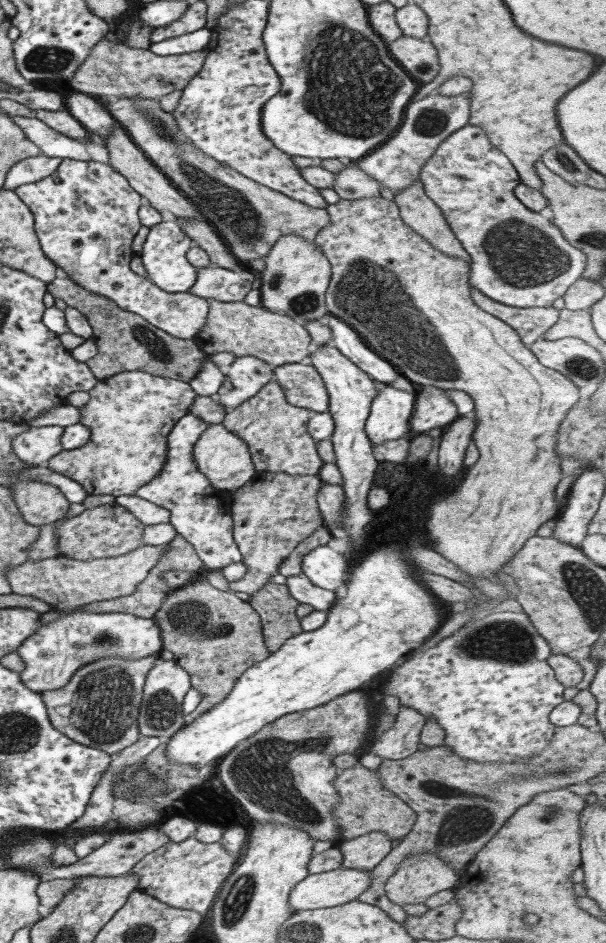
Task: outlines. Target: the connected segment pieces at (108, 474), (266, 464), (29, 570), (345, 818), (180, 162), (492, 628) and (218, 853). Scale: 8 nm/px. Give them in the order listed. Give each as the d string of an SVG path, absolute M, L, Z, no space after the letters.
M124 371L102 379L89 390L89 394L90 400L79 408L79 422L90 429L88 442L80 448L59 452L46 466L79 482L90 495L132 496L163 470L167 459L168 435L174 425L189 413L197 396L189 382L142 371Z
M273 378L254 396L228 411L221 423L249 444L257 472L317 475L325 462L318 454L317 441L308 430L308 420L313 413L310 409L292 406L281 384Z
M142 545L115 558L82 561L58 555L46 560L27 561L16 567L8 567L8 581L12 593L41 598L51 604L52 609L65 612L90 603L131 595L135 587L140 585L152 568L162 560L168 549L168 545Z
M357 762L352 768L340 770L335 787L341 801L335 804L333 815L334 822L340 826L342 841L369 832L384 832L396 844L413 829L417 819L415 810L381 783L377 770L373 771Z
M113 98L110 103L105 104L105 108L119 122L132 142L152 161L152 164L155 164L173 182L174 186L178 187L184 196L198 207L198 212L210 222L210 226L223 238L229 250L241 264L249 267L252 260L265 257L274 243L284 235L296 233L306 240L314 241L320 229L329 223L329 214L326 209L312 208L298 200L292 200L273 188L265 187L241 175L232 167L213 159L195 147L176 126L177 122L173 117L173 112L166 112L160 108L159 99Z
M496 612L496 614L490 614L490 616L484 616L484 618L478 618L478 620L472 619L472 622L464 624L460 630L456 630L452 636L440 640L436 646L432 648L424 648L420 650L418 654L410 656L410 660L401 660L396 668L392 667L392 674L382 682L381 693L393 694L401 702L401 706L409 706L412 710L419 712L425 718L433 718L444 731L445 741L444 745L448 746L455 752L460 758L473 760L480 763L500 763L500 762L528 762L529 758L540 754L552 740L554 736L556 725L552 724L549 719L549 714L564 701L565 687L560 684L555 678L555 672L548 664L547 658L551 655L551 648L544 640L544 637L536 630L536 627L532 625L532 622L528 619L525 613L518 612Z
M194 836L182 842L167 842L158 850L147 854L130 873L140 876L138 891L171 907L193 910L205 916L210 913L221 886L231 875L237 862L238 858L223 848L220 841L204 844Z

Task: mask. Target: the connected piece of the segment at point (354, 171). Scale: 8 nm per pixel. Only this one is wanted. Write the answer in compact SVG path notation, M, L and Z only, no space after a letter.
M356 161L334 173L333 189L342 200L364 200L380 196L381 184L375 181Z

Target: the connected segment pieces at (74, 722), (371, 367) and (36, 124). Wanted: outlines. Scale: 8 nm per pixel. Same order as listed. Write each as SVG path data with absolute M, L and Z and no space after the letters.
M154 653L136 660L128 660L124 657L108 657L81 666L73 674L74 676L68 680L68 684L64 688L41 694L52 726L68 738L84 746L103 750L109 755L114 754L114 752L121 752L127 746L132 746L142 736L138 722L143 697L142 690L146 676L154 668L155 660L159 656L160 653Z
M328 312L320 321L330 327L334 348L338 348L346 358L354 362L360 370L367 372L378 384L391 385L398 378L400 374L396 366L368 348L361 334L346 321Z
M8 116L17 124L18 128L22 128L26 138L40 148L42 155L63 159L90 160L90 154L86 149L88 140L78 142L68 136L62 136L62 134L54 132L50 126L46 126L36 116Z

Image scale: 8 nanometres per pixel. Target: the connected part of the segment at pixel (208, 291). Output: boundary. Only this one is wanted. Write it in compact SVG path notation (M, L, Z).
M210 265L197 269L197 279L189 290L194 296L220 302L244 301L252 290L252 282L258 277L251 269L243 272Z

